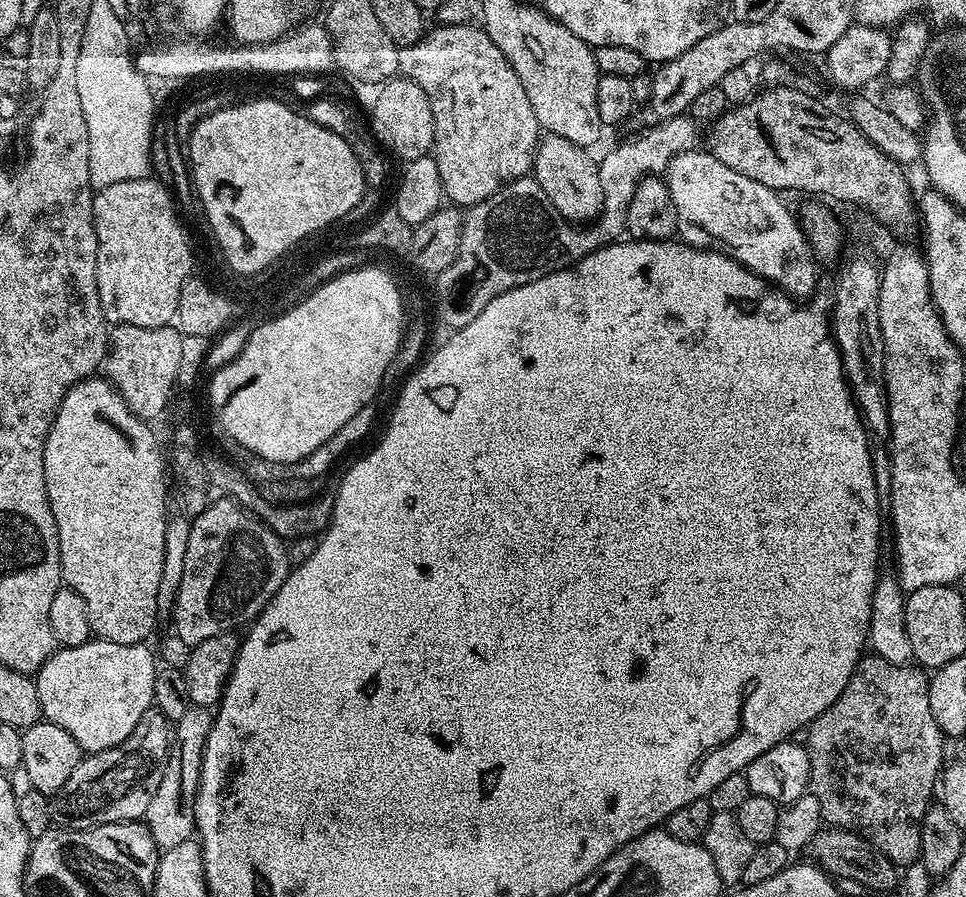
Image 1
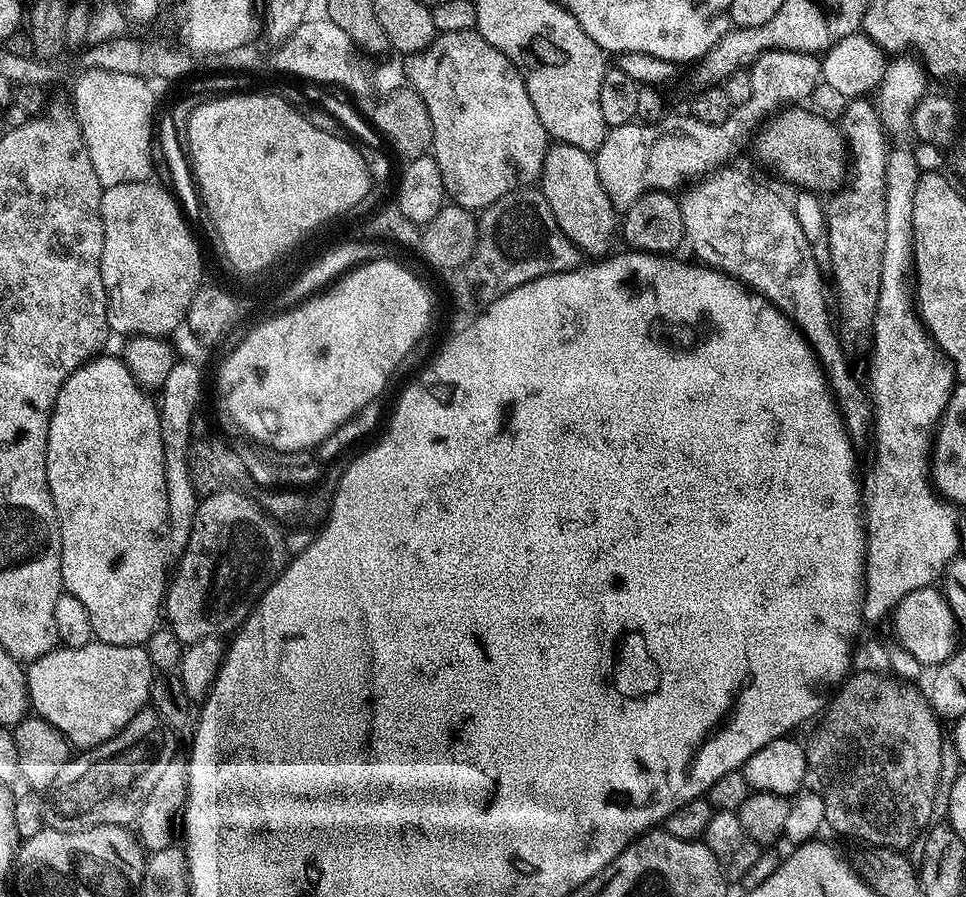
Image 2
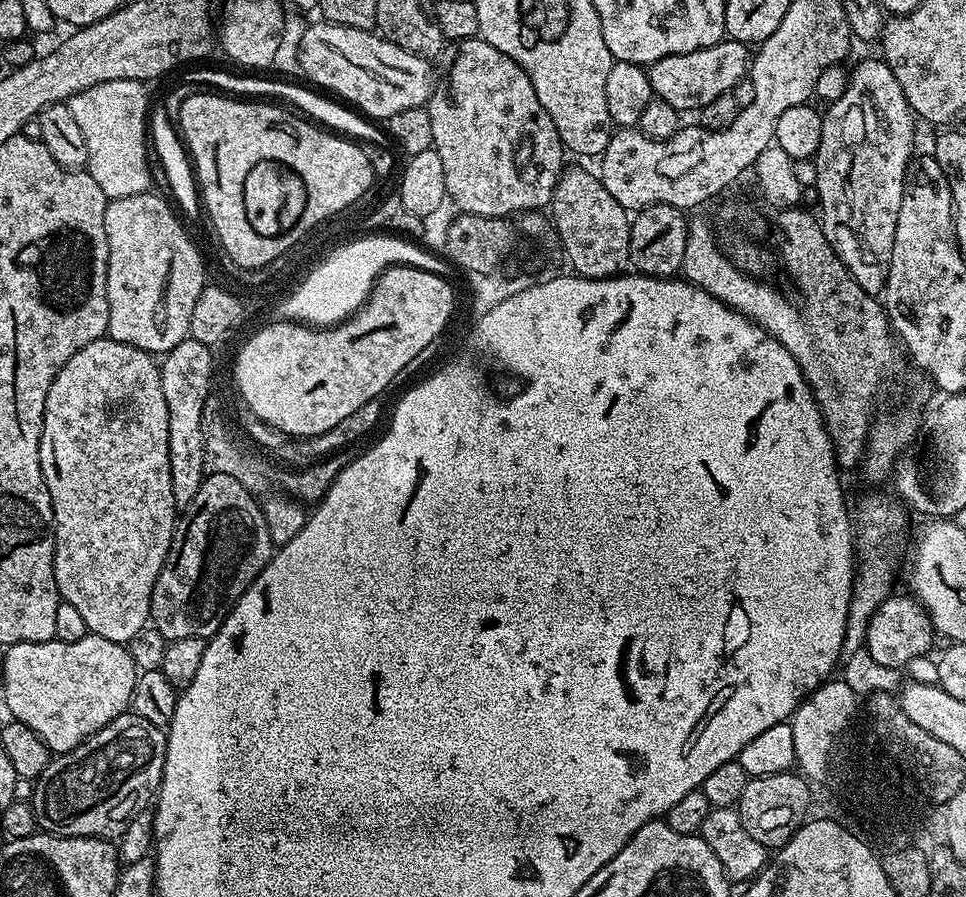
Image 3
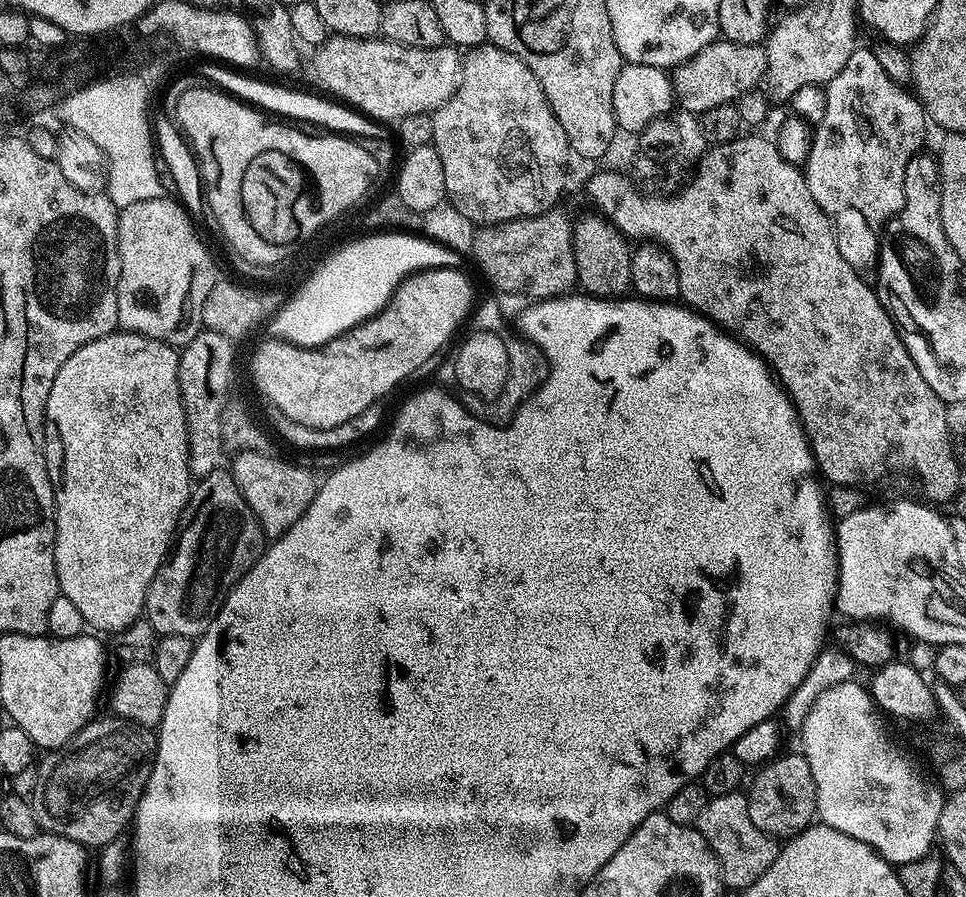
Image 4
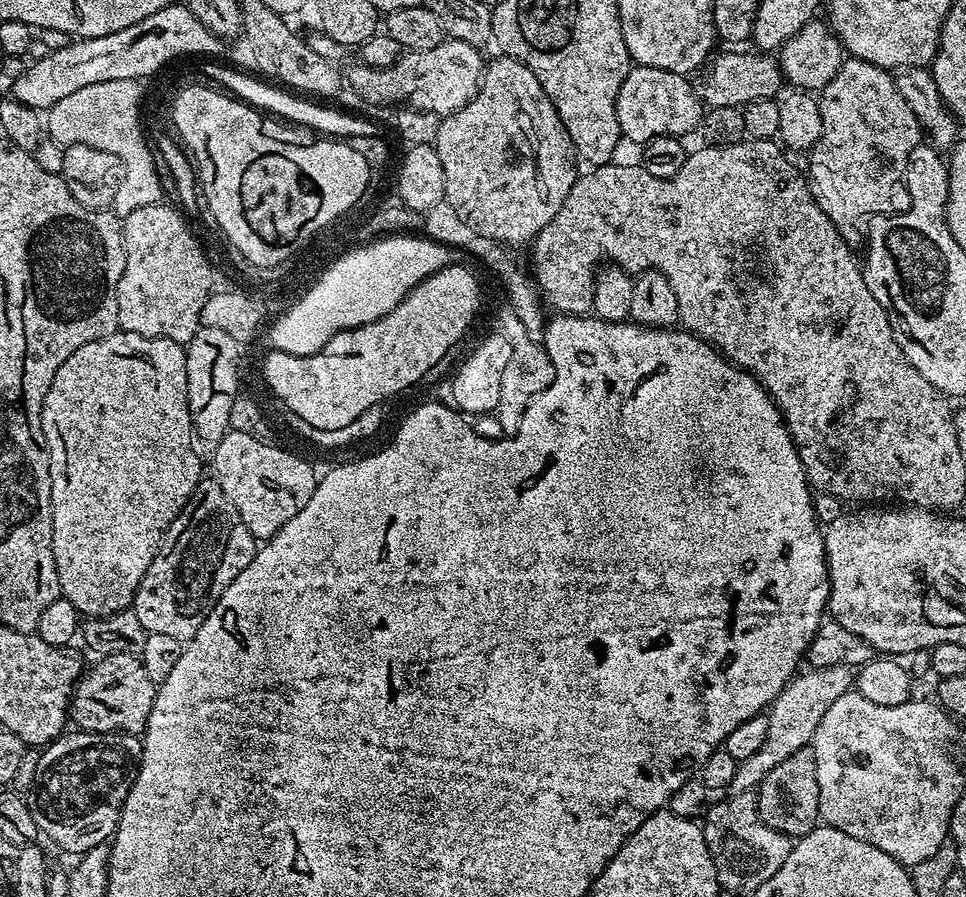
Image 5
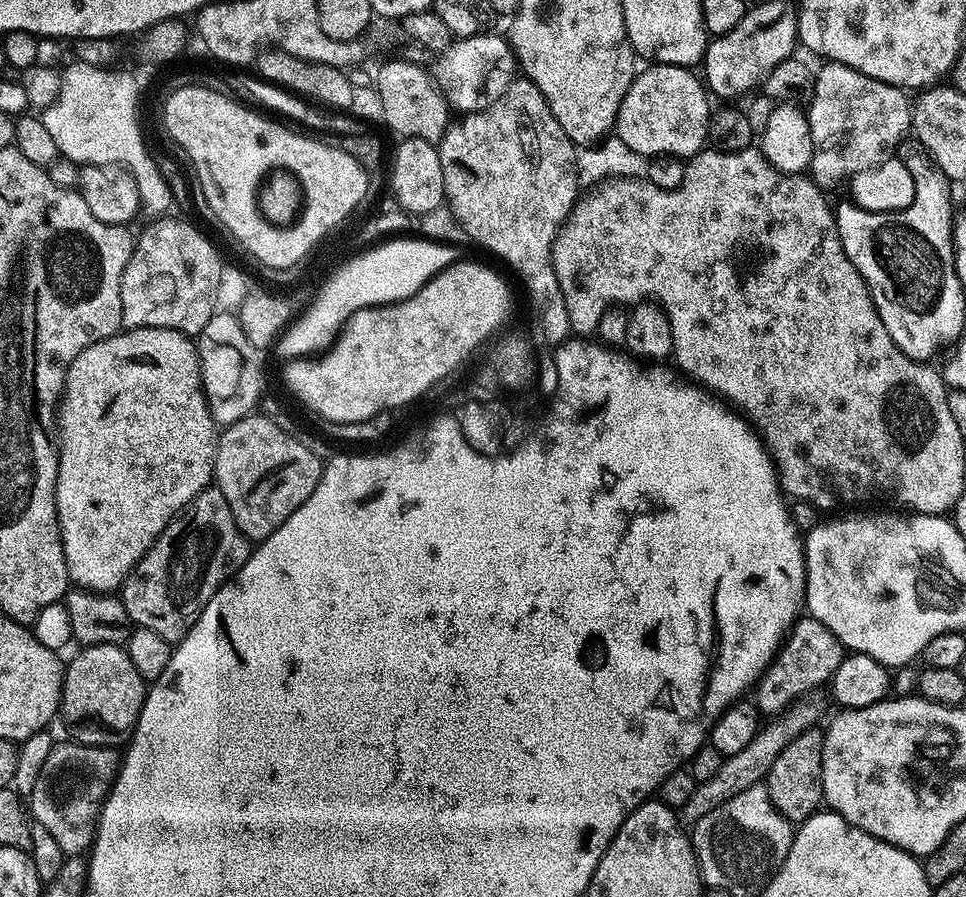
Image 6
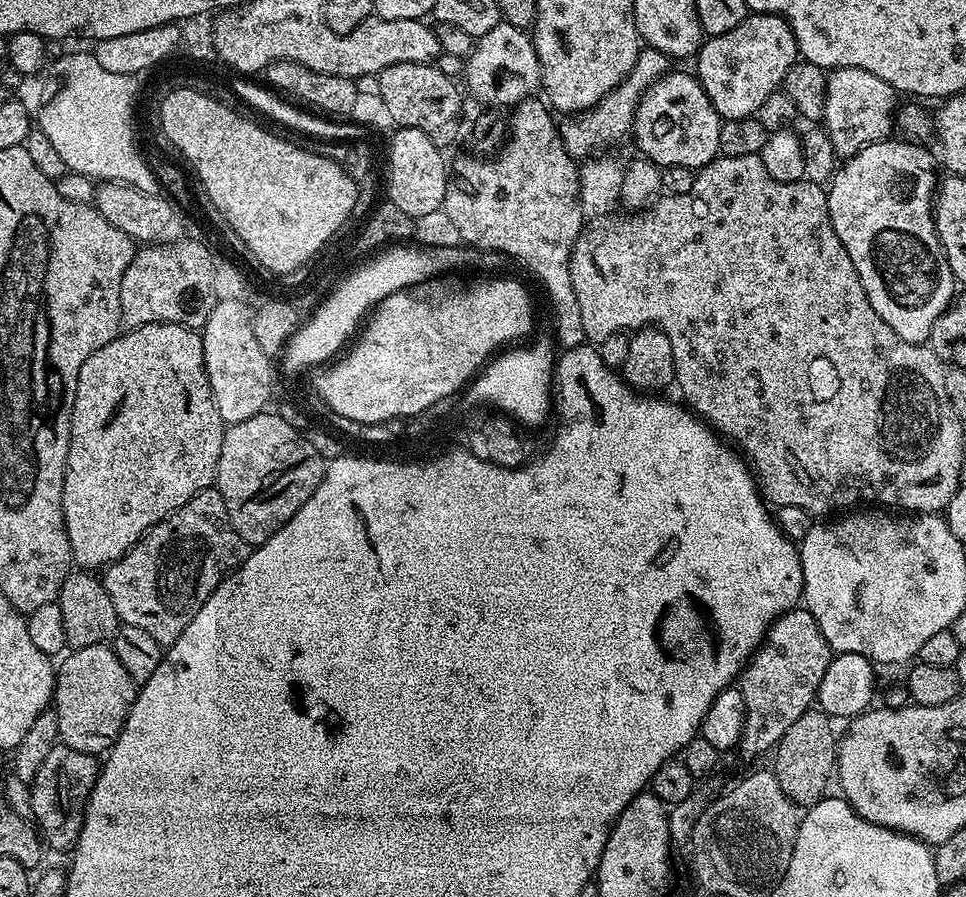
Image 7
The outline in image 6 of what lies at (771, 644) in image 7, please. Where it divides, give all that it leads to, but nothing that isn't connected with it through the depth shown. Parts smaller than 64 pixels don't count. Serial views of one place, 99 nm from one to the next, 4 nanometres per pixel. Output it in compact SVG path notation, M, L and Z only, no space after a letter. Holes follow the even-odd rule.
M807 614L801 615L792 625L781 649L772 659L768 669L755 685L754 703L761 713L779 714L789 704L801 699L805 694L812 694L815 688L820 688L829 683L838 666L842 666L846 649L822 622L818 622ZM772 712L772 713L768 713Z

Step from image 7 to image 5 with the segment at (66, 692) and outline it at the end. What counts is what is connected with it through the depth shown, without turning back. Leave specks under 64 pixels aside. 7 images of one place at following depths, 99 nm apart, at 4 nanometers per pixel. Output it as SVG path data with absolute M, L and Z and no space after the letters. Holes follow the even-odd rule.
M108 655L81 675L72 695L70 716L81 731L108 733L126 732L141 735L148 727L150 712L156 701L158 685L150 678L146 668L134 655Z

